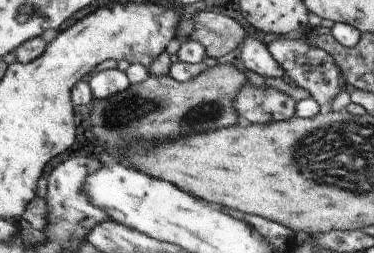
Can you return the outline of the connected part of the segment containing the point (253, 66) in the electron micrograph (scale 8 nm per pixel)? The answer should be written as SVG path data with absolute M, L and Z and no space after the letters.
M245 38L238 48L238 62L251 72L265 78L279 78L284 74L280 64L269 54L266 44L255 38Z

